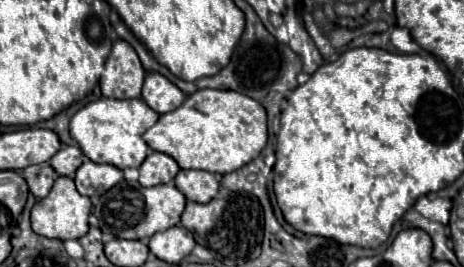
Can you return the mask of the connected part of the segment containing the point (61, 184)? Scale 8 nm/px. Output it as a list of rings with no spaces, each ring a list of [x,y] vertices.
[[[59,177],[51,189],[51,193],[45,199],[39,199],[35,203],[35,207],[31,209],[31,227],[37,235],[49,237],[49,239],[81,239],[87,231],[89,231],[89,209],[91,209],[91,201],[89,197],[81,195],[75,189],[73,179],[69,177]]]

